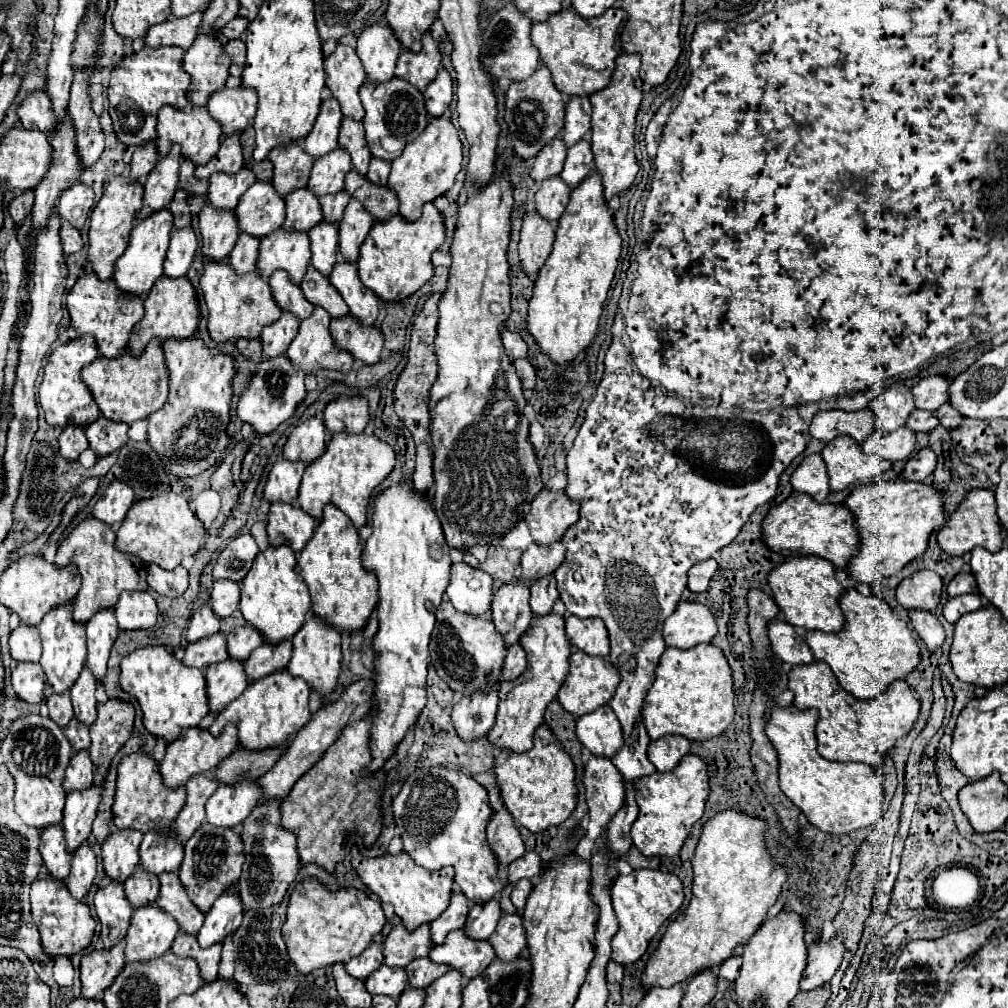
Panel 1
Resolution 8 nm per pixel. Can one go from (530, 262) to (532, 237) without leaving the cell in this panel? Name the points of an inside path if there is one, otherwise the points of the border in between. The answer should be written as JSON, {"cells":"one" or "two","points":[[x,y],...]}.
{"cells":"one","points":[[527,246]]}

